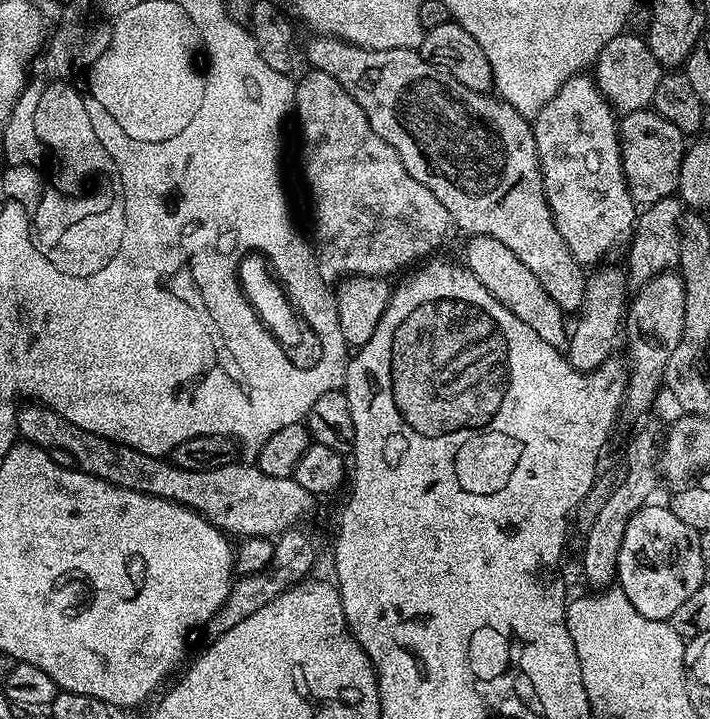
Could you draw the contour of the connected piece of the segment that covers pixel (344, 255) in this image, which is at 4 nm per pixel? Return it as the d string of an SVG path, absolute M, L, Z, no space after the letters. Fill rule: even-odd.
M308 70L298 80L294 124L295 120L300 131L300 168L304 171L304 184L312 203L310 240L323 280L340 282L349 276L388 278L391 272L403 273L435 253L432 251L443 242L450 229L446 206L442 206L442 202L438 202L438 198L434 198L434 194L430 194L430 190L402 166L402 158L398 158L394 146L382 142L382 138L374 134L362 106L358 106L358 102L330 78L330 74Z

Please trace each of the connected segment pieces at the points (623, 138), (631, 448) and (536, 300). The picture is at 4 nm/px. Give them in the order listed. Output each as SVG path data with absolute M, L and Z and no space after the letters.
M651 107L627 113L619 121L620 153L624 163L624 180L638 206L647 206L673 195L678 186L678 174L682 170L682 158L686 147L686 136L666 122Z
M644 428L634 433L624 452L624 460L628 463L624 468L624 477L617 479L612 493L599 501L600 509L593 514L588 524L588 533L584 536L584 553L580 556L584 576L593 584L593 589L603 590L617 579L618 554L622 550L622 538L626 534L628 520L638 509L649 503L651 496L648 495L656 488L661 447L658 436L656 440L650 429Z
M471 236L466 242L464 262L475 277L499 301L503 302L504 307L526 322L544 342L563 349L567 345L568 337L567 327L564 328L565 315L553 299L546 294L534 274L519 261L518 256L512 250L507 250L502 242L489 236Z

